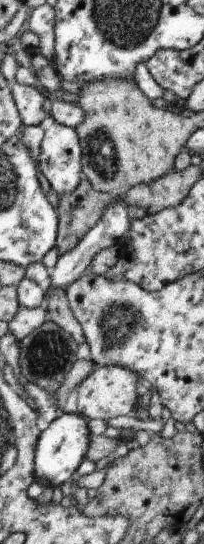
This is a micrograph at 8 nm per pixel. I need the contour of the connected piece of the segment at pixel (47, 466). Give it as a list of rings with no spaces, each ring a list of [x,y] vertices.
[[[79,413],[60,414],[57,420],[44,427],[36,448],[35,483],[54,489],[69,481],[77,469],[85,462],[91,445],[91,429],[88,419]]]

